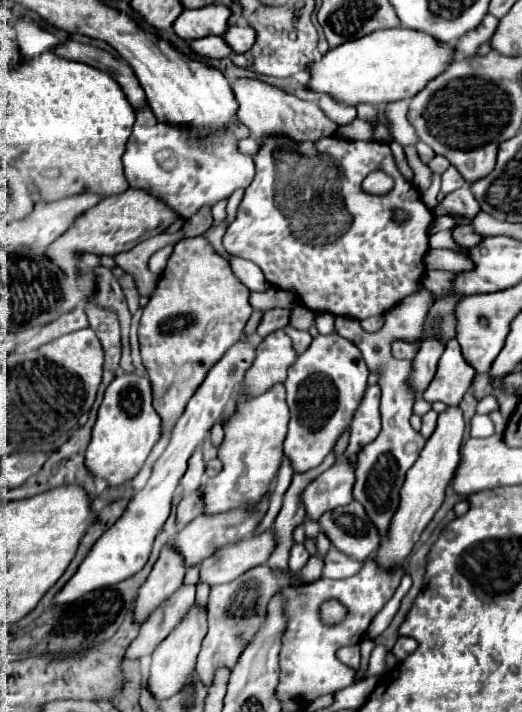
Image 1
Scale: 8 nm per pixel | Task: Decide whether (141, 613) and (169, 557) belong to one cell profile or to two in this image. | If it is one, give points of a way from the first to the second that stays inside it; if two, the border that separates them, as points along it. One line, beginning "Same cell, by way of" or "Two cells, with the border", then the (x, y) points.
Same cell, by way of (157, 589), (169, 574)

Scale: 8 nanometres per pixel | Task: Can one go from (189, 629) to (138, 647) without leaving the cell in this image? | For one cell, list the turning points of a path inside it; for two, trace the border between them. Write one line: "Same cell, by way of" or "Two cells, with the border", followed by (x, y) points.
Two cells, with the border (149, 659), (151, 655), (155, 652), (155, 649), (182, 623), (182, 620), (188, 615), (188, 612), (190, 612), (192, 606), (195, 603)

